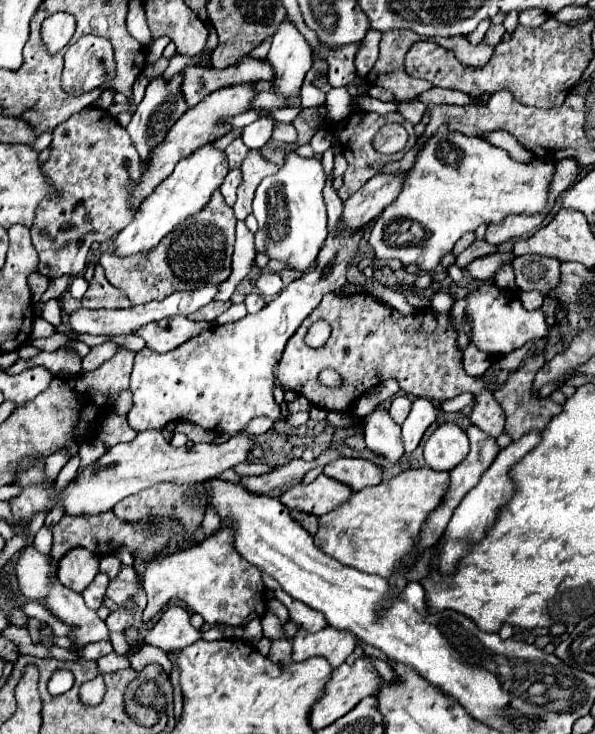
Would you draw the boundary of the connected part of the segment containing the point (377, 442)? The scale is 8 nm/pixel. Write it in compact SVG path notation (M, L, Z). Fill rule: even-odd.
M375 409L365 417L365 443L367 449L379 457L385 457L391 465L403 457L401 427L393 423L385 409Z

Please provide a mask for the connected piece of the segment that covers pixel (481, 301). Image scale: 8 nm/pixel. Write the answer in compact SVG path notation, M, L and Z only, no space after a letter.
M481 283L467 299L465 313L471 317L471 341L487 355L507 355L535 339L545 339L549 327L541 309L527 311L513 291L505 291L495 283Z

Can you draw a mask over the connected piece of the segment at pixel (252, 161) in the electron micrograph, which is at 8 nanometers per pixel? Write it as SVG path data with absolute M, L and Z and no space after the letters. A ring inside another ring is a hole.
M249 153L245 157L245 161L241 163L241 171L243 171L243 183L237 191L237 203L233 205L235 209L235 217L239 221L245 221L245 217L251 213L251 201L255 195L257 185L267 177L273 175L279 167L269 163L261 153Z

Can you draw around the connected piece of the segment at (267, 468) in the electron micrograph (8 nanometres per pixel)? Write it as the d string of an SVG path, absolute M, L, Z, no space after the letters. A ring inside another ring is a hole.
M245 461L245 463L239 463L233 471L237 475L265 475L265 473L271 473L275 469L275 465L269 465L269 463L253 463L253 461Z

